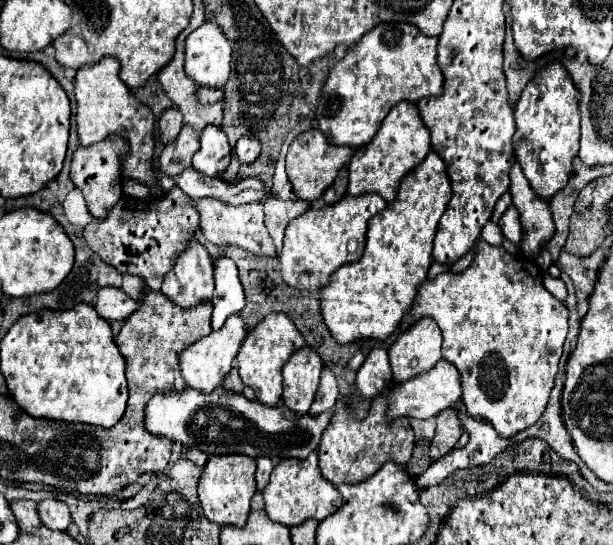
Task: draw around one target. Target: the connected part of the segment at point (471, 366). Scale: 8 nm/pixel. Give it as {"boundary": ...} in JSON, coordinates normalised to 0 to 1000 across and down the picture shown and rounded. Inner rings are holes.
{"boundary":[[[778,440],[778,466],[762,495],[749,503],[726,499],[710,514],[693,514],[687,521],[677,558],[670,572],[657,580],[654,598],[664,602],[687,580],[710,583],[723,609],[723,657],[746,672],[752,686],[755,741],[762,745],[765,763],[801,774],[821,804],[840,800],[883,767],[902,716],[902,697],[925,617],[928,572],[918,554],[892,536],[886,525],[886,495],[873,481],[843,473],[817,451],[808,455]]]}

